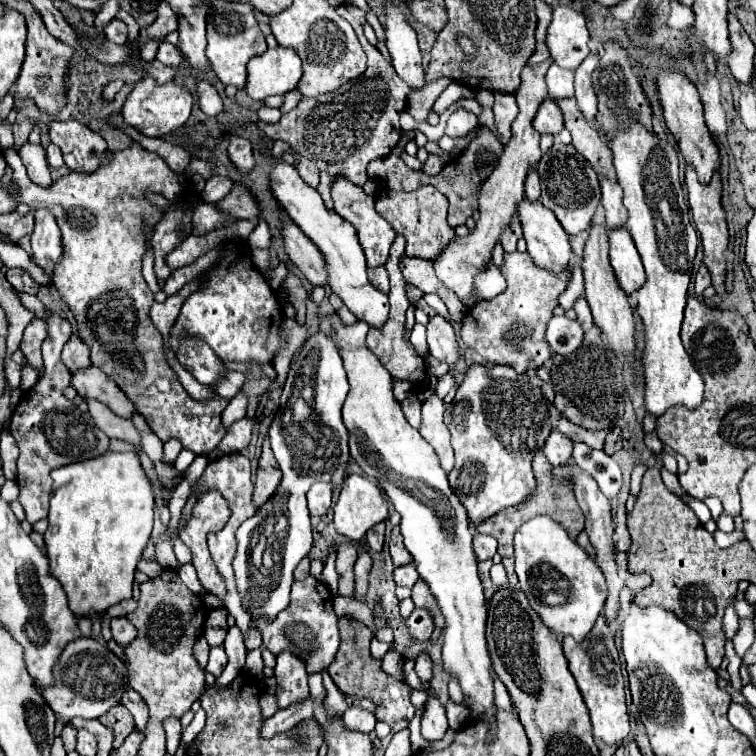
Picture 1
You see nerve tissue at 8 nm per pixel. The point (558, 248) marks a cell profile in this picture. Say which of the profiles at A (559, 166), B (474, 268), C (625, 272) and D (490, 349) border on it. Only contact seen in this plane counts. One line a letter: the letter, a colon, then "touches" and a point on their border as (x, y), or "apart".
A: touches (556, 217)
B: touches (517, 207)
C: apart
D: touches (543, 268)

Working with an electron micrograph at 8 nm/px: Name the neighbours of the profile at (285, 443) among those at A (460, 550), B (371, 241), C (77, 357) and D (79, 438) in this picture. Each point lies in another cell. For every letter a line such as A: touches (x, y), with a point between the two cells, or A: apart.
A: touches (348, 386)
B: apart
C: apart
D: apart

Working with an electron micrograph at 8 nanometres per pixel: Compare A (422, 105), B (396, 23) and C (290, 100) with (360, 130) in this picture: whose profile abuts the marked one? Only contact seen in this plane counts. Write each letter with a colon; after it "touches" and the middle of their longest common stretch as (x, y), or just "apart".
A: touches (407, 99)
B: touches (399, 75)
C: touches (293, 108)

